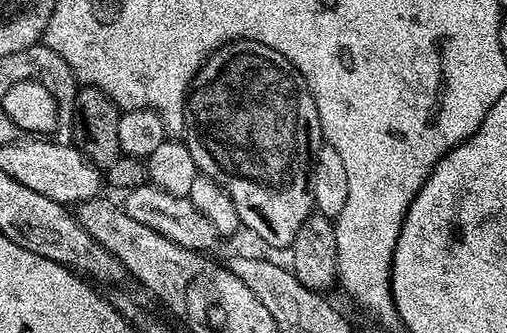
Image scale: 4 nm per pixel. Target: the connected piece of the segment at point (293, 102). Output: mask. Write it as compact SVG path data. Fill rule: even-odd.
M232 40L223 48L218 48L210 53L206 57L206 63L195 74L190 93L186 95L184 143L188 146L188 150L192 154L192 162L196 162L199 173L212 178L212 182L216 182L226 191L228 198L232 198L232 206L236 206L239 225L243 229L247 228L252 235L259 236L264 243L271 244L274 248L289 249L296 238L296 230L300 230L300 226L304 226L306 219L315 211L314 194L310 190L310 170L312 157L319 145L323 143L320 114L316 110L316 102L308 90L306 79L294 69L292 62L288 62L288 58L284 58L284 54L263 44L257 44L255 40Z

